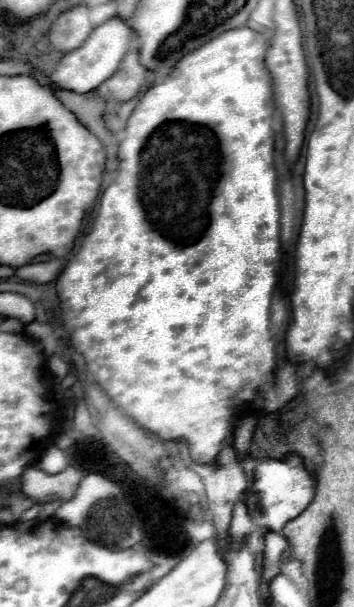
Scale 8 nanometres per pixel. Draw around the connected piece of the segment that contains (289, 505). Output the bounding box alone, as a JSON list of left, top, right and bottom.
[230,456,314,544]

